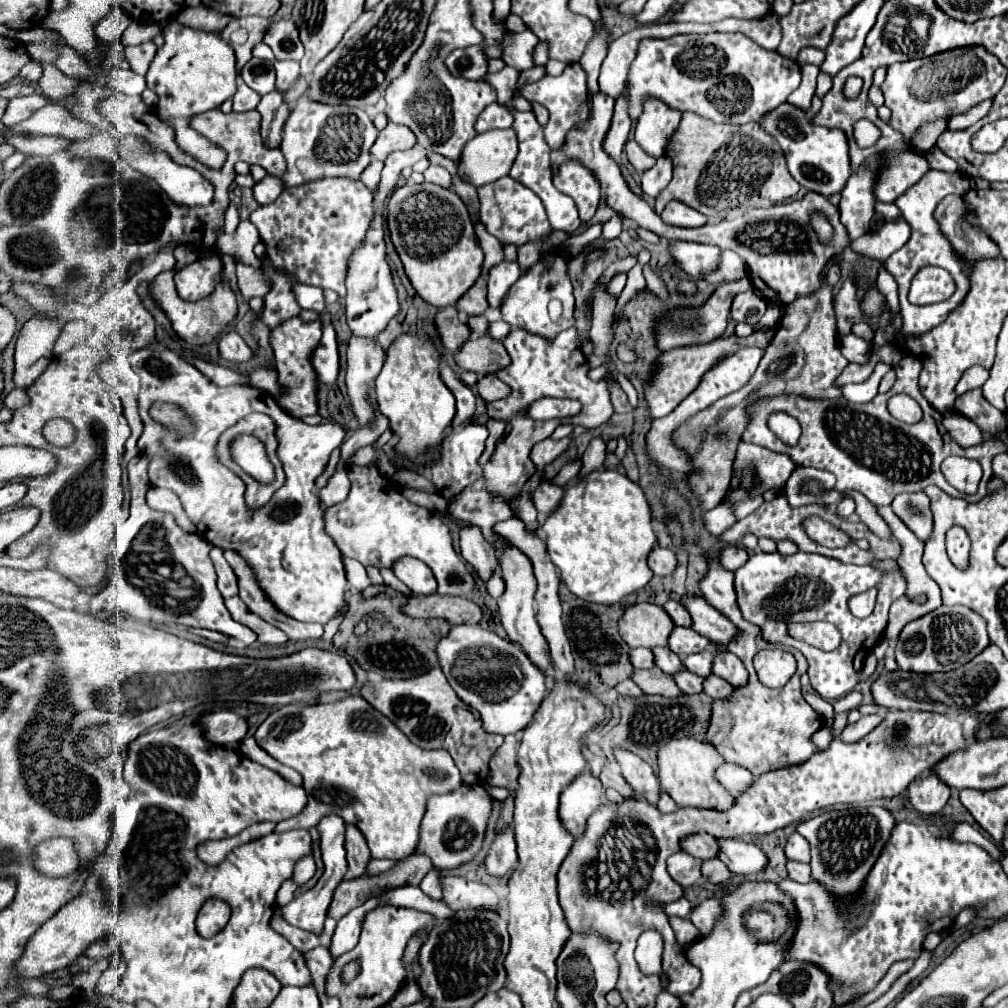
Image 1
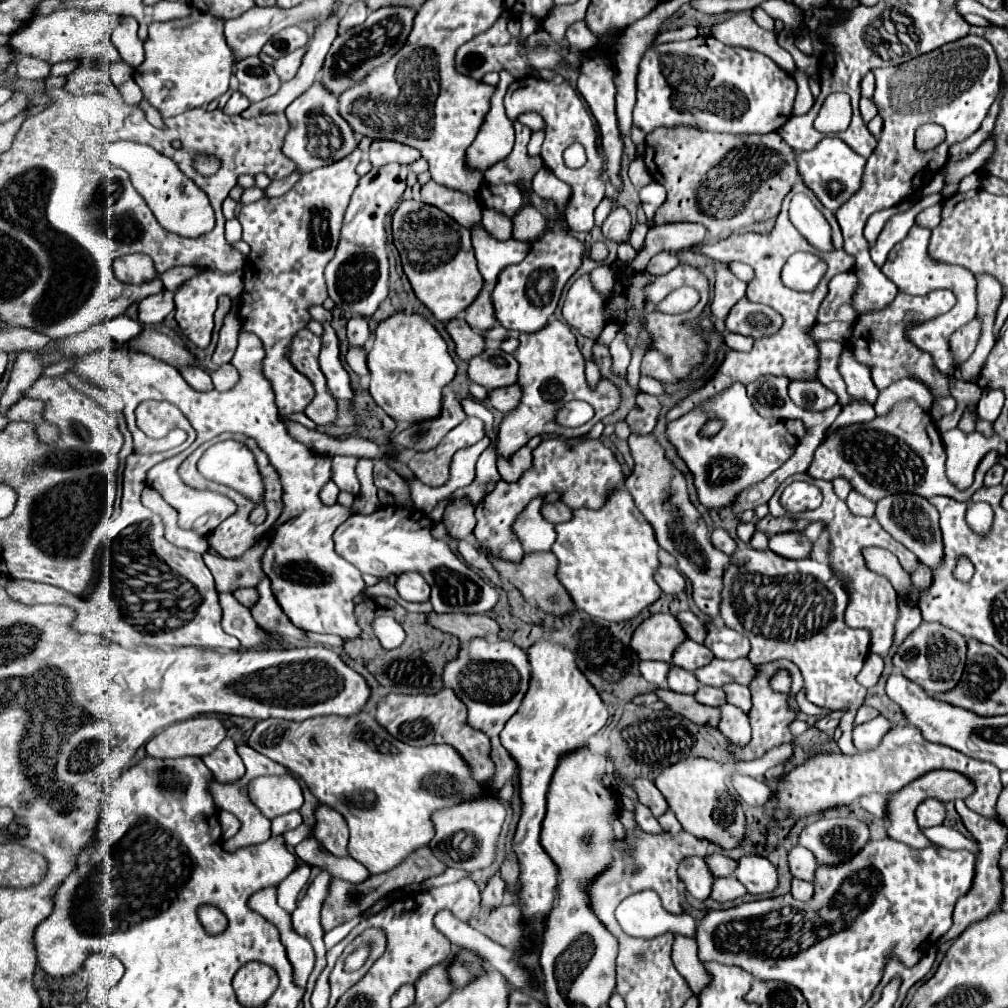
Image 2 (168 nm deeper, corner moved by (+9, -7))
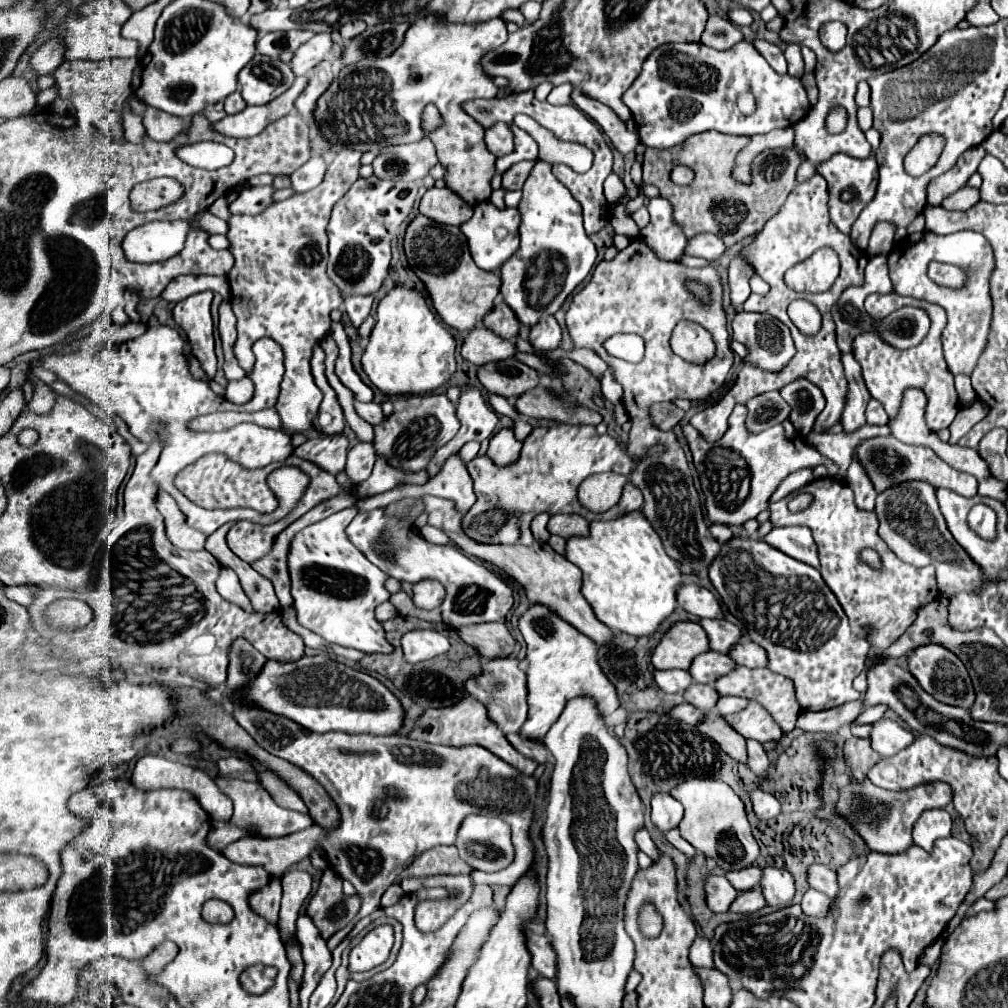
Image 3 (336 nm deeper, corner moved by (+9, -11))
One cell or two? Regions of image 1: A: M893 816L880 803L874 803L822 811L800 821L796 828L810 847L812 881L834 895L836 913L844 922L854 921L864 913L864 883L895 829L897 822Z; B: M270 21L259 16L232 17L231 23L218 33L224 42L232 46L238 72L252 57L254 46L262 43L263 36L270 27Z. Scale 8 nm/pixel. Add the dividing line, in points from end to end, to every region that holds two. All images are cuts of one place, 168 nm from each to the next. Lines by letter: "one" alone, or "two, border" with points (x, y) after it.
A: one
B: one

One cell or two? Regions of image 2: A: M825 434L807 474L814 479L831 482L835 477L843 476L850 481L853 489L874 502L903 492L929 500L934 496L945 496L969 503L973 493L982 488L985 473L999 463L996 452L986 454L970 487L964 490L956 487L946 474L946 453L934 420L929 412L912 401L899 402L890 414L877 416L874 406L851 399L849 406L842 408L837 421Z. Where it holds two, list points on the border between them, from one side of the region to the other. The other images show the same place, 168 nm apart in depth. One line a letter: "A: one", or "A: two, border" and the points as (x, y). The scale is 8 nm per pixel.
A: two, border (876, 415), (867, 422), (857, 422), (828, 431)

